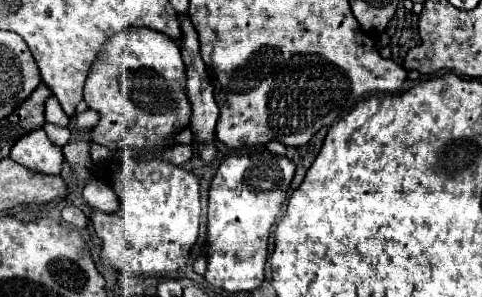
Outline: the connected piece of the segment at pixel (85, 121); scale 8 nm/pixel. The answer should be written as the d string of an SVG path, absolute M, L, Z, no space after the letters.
M88 108L86 112L82 112L82 114L76 116L76 126L90 130L90 128L94 128L94 124L98 122L98 118L100 118L100 114L98 114L96 110L90 110L90 108Z

